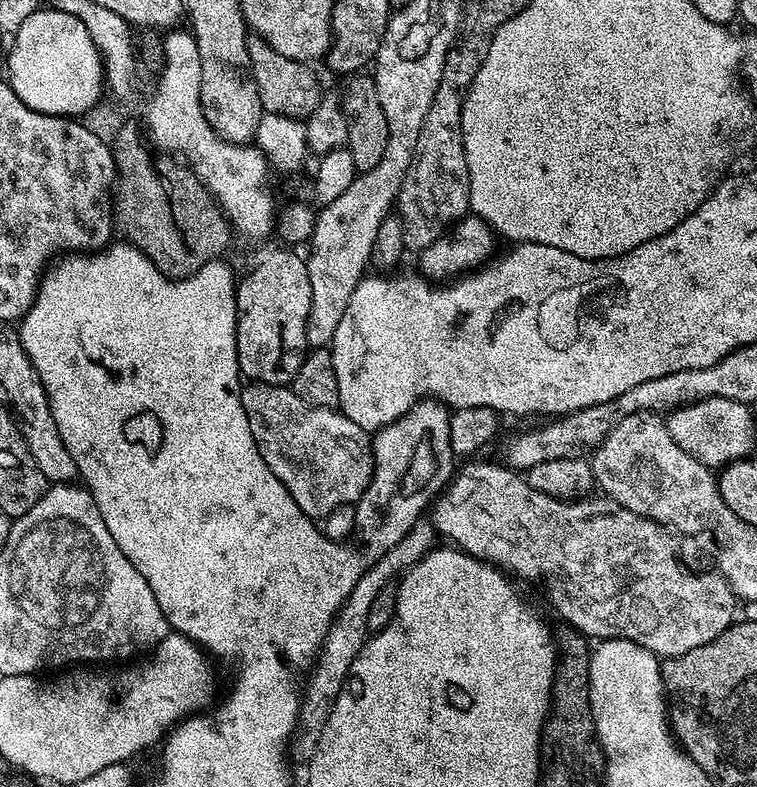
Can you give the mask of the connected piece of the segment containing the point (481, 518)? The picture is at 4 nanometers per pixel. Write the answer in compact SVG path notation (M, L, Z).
M468 464L464 469L462 467L453 475L452 479L448 481L447 487L436 497L434 501L434 509L436 508L436 513L430 517L430 523L437 533L442 537L445 536L445 541L451 542L455 547L465 551L468 555L475 556L476 559L487 560L488 563L495 564L497 567L504 569L505 571L511 572L512 570L516 575L522 578L528 578L530 580L548 580L548 598L551 604L556 608L559 616L564 619L564 622L569 626L576 629L580 635L586 637L590 640L601 640L601 639L624 639L630 640L632 642L638 643L646 650L650 650L657 658L667 658L669 656L677 656L678 654L686 654L686 650L694 650L694 646L706 646L706 642L710 642L714 638L718 638L718 634L722 634L728 627L730 627L738 616L738 597L735 592L733 592L732 587L724 581L724 577L719 574L694 574L686 565L676 562L676 548L674 546L675 539L673 535L667 530L661 527L660 524L654 523L648 517L643 517L634 514L633 511L628 511L622 505L614 503L609 497L605 497L600 494L596 494L596 497L590 498L591 496L584 496L575 500L563 500L560 498L553 498L548 496L545 492L538 492L535 490L529 490L528 481L519 471L513 470L508 466L503 466L502 464Z

